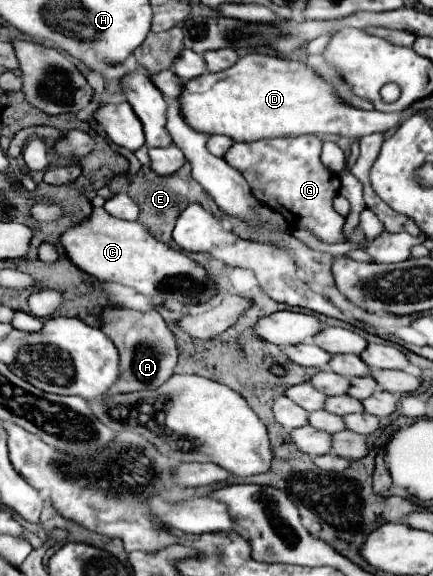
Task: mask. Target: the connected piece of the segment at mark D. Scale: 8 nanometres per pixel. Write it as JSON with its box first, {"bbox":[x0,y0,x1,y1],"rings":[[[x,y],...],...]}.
{"bbox":[180,53,414,141],"rings":[[[250,53],[244,55],[232,69],[224,73],[206,73],[204,77],[196,77],[192,81],[184,81],[184,93],[180,97],[180,105],[184,109],[184,117],[188,117],[188,125],[200,129],[208,135],[228,135],[234,141],[260,141],[272,137],[298,137],[298,135],[340,135],[350,139],[362,139],[370,133],[384,133],[410,117],[414,111],[406,109],[400,113],[380,113],[380,111],[362,111],[348,105],[338,97],[336,89],[326,83],[310,65],[298,63],[294,59],[274,57]]]}

